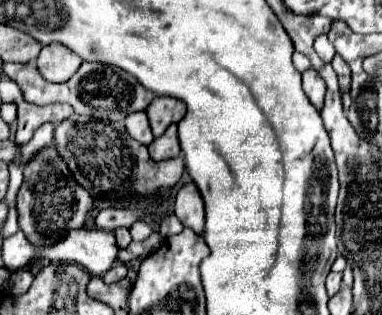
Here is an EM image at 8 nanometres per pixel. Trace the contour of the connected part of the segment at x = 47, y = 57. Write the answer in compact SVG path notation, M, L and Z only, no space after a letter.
M58 42L44 46L38 56L38 70L48 82L66 82L80 68L80 64L82 60Z

